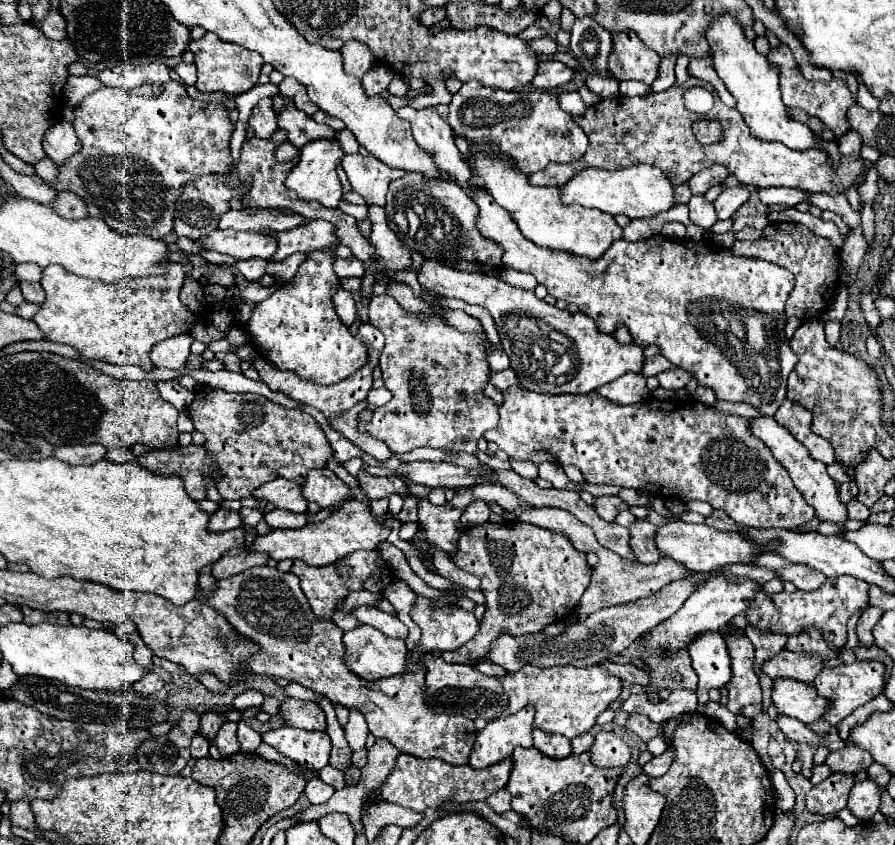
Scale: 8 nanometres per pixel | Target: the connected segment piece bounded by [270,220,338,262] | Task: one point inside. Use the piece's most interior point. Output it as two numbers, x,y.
316,234

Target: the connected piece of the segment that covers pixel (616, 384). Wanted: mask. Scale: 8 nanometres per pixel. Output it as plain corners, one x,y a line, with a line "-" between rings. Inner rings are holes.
630,372
622,374
614,382
608,382
606,386
600,386
596,392
618,404
642,402
648,396
646,378
642,374
630,374

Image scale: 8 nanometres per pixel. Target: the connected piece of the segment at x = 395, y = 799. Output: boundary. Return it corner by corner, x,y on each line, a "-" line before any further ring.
398,754
394,770
388,774
384,784
368,794
368,804
392,802
398,806
414,806
414,812
426,812
428,808
442,808
446,802
466,804
486,800
496,790
504,788
512,770
512,760
506,758
498,766
488,766
486,770
474,770
468,764
450,766
440,758
414,758
412,754

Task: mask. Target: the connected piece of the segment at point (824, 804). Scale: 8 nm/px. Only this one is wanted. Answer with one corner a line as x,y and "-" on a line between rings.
832,774
818,786
812,786
812,790
806,792
806,808
812,814
830,816
842,810
848,802
848,792
854,786
854,780
850,774

